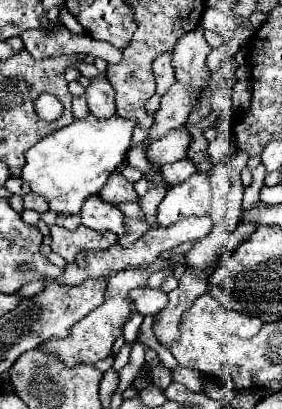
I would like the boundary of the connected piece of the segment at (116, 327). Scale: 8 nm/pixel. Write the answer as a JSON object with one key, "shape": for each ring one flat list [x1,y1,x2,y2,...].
{"shape":[[129,268,129,270,121,270,121,272,113,274,109,278,109,290,105,294,105,302,101,306,97,306,93,312,89,312,85,318,81,318,71,328,69,336,53,338,53,340,41,344,39,348,57,354,67,366,75,366,79,362,95,364,95,362,107,358,111,354,113,342,123,334,123,326,127,324,127,320,133,314,133,302,129,298,129,292,133,288,145,288,147,286,147,278,149,278,149,272,145,268]]}

